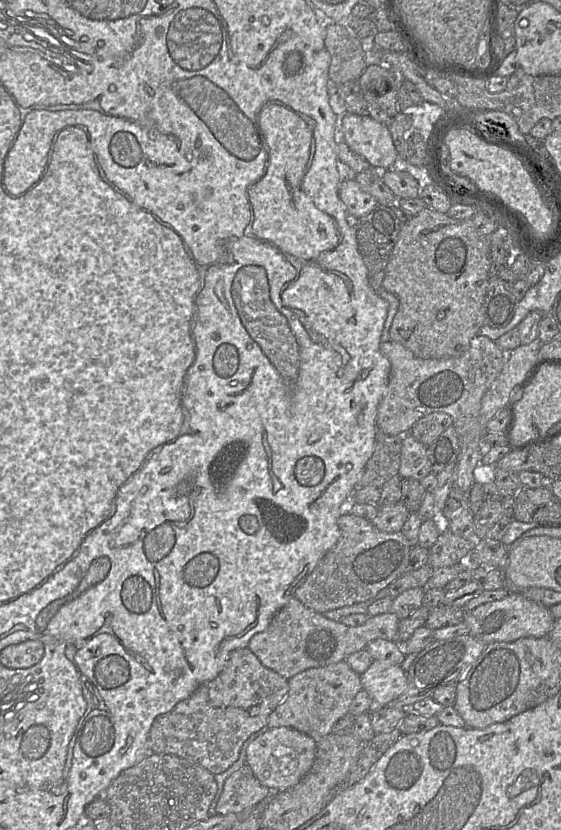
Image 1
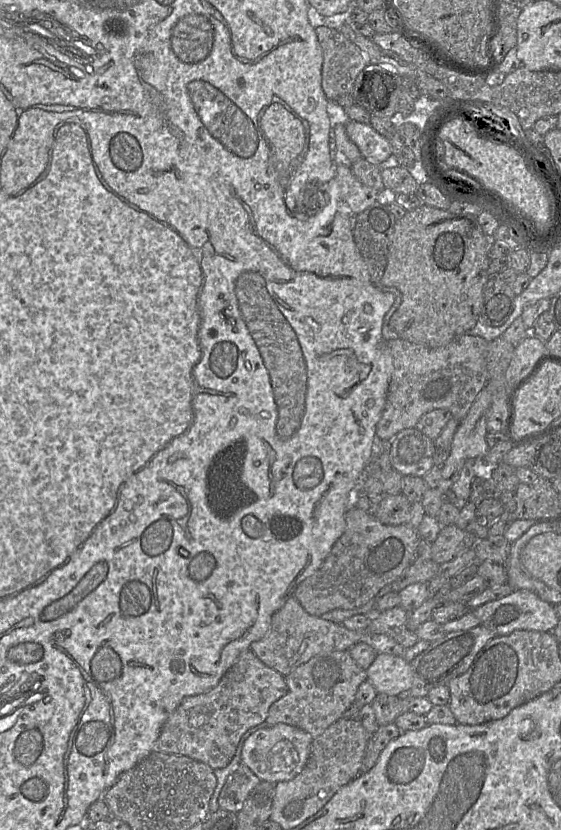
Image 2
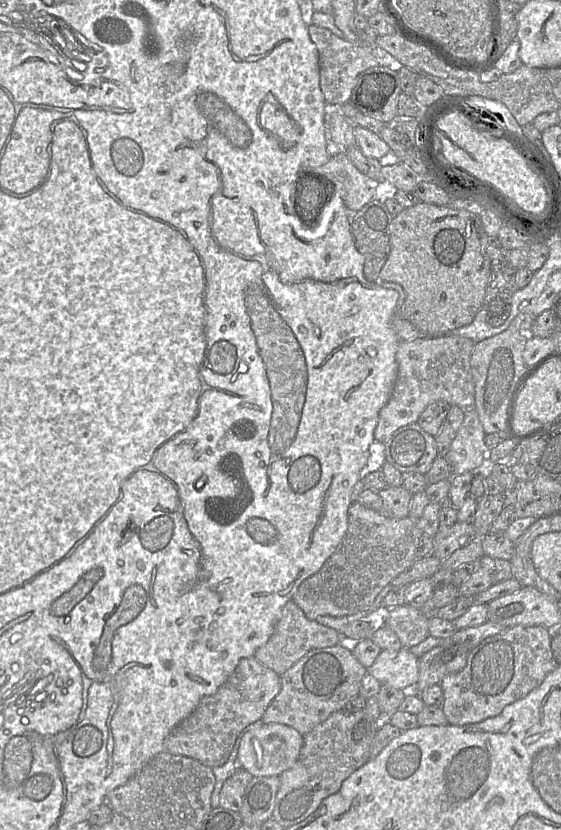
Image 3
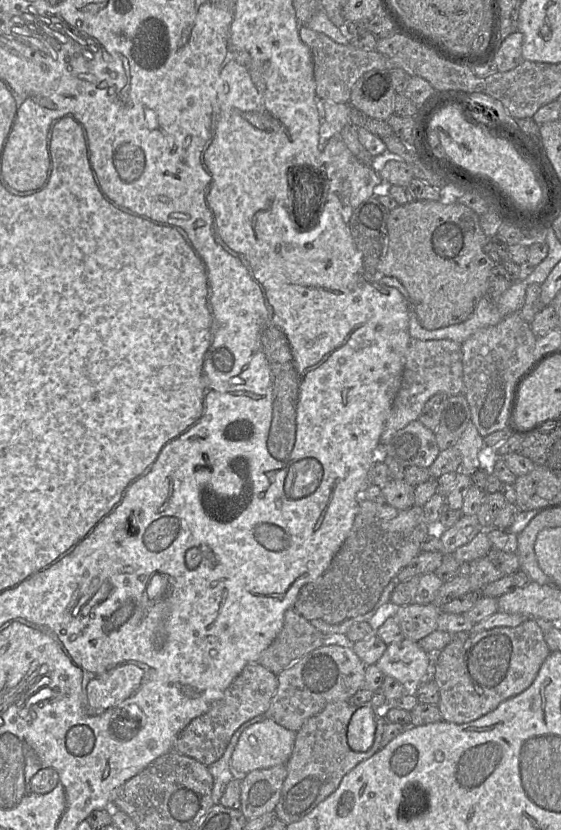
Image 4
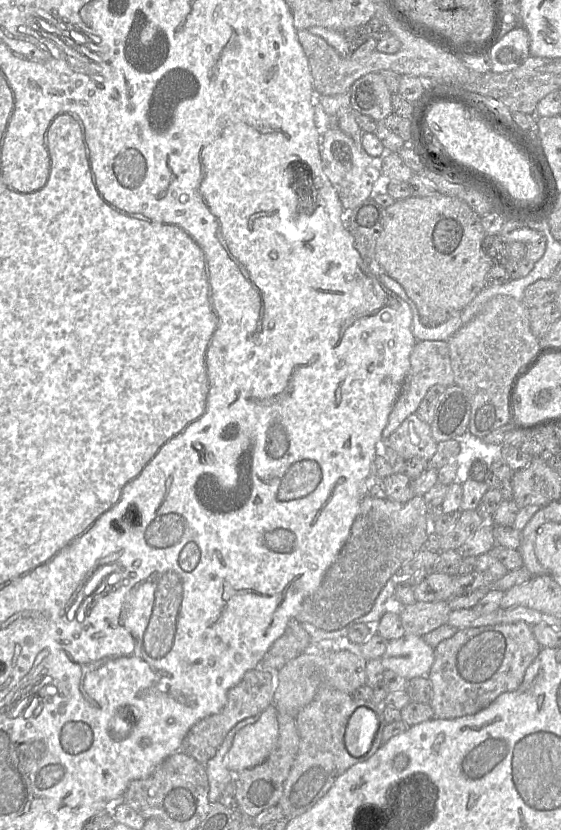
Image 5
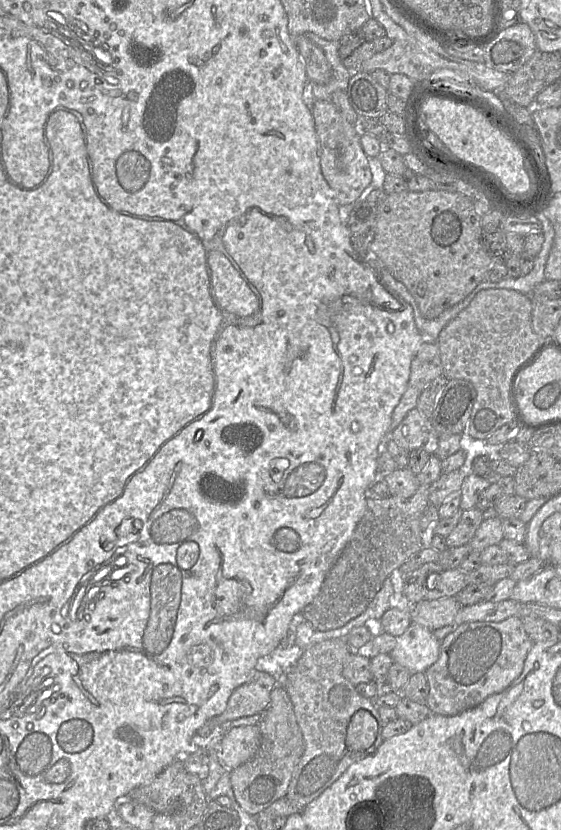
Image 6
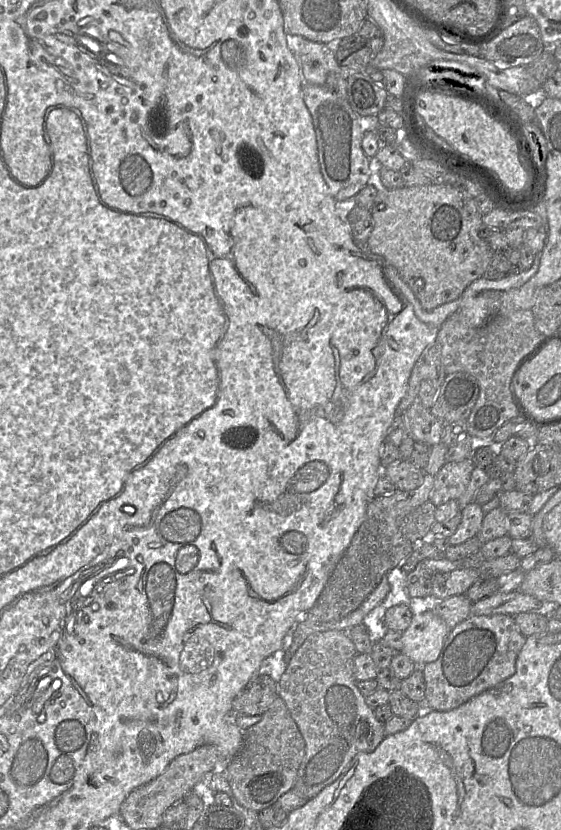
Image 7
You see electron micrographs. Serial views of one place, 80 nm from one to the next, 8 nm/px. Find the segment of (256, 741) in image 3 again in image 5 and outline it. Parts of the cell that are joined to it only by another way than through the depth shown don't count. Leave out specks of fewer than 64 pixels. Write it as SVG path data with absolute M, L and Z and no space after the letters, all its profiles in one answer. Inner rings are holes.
M274 705L268 706L254 724L247 725L239 730L233 739L232 745L226 754L226 766L232 773L239 773L263 763L275 749L279 735L277 721L278 712Z

